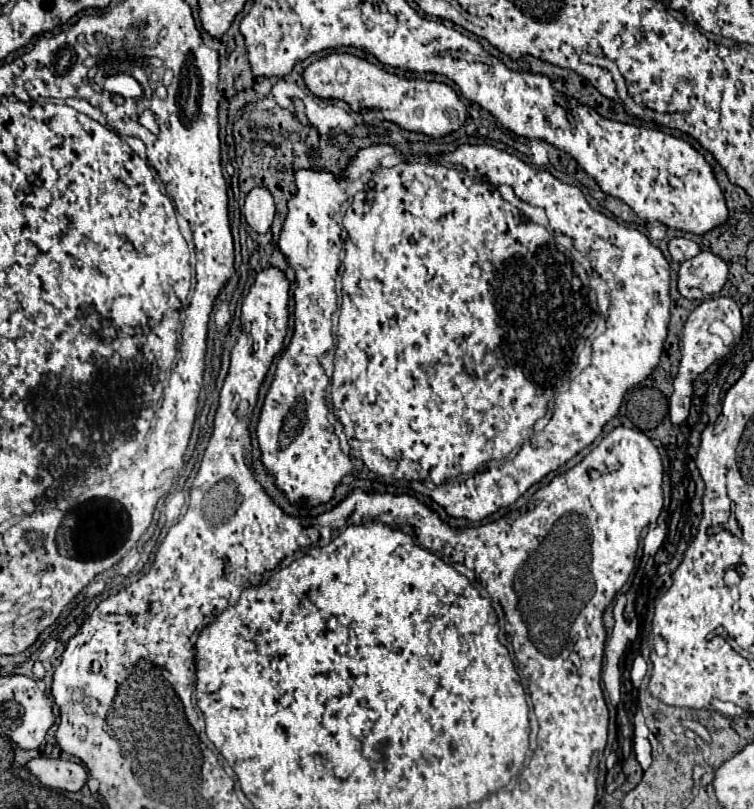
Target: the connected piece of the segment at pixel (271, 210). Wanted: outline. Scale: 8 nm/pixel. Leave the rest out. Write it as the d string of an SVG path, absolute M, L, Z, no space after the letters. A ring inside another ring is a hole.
M265 187L251 189L251 193L245 199L243 213L245 213L247 223L257 233L267 233L273 223L273 217L275 217L275 205L273 205L271 193Z

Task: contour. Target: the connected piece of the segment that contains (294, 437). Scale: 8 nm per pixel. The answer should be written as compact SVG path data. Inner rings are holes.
M381 145L361 149L339 179L327 171L311 169L301 169L295 175L299 191L289 199L289 215L279 237L279 247L297 275L295 331L277 363L275 379L267 391L257 425L261 461L275 475L279 489L283 489L291 503L303 499L307 501L307 507L327 503L333 497L337 483L353 469L351 457L341 451L329 421L331 405L327 394L330 394L332 384L319 363L319 357L325 351L335 349L331 319L338 309L335 279L341 267L339 248L343 249L342 231L331 213L341 211L347 203L347 185L367 171L375 171L387 155L391 155L389 147Z

